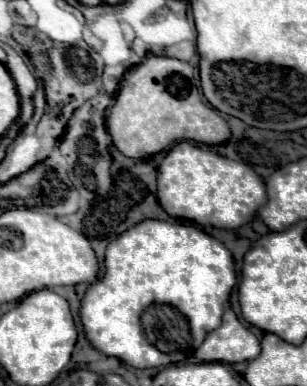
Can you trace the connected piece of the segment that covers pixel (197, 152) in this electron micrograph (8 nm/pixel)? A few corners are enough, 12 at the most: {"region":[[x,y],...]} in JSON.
{"region":[[178,142],[158,166],[174,218],[238,228],[266,204],[246,162]]}

